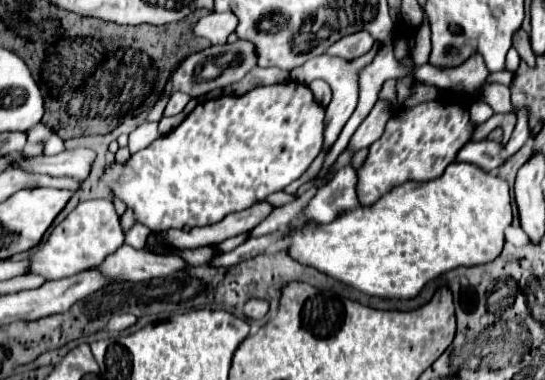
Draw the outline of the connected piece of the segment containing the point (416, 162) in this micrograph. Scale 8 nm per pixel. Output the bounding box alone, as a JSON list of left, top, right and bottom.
[356,102,476,206]

